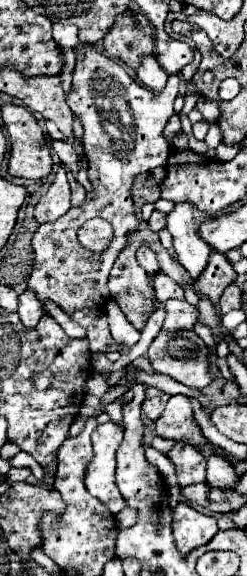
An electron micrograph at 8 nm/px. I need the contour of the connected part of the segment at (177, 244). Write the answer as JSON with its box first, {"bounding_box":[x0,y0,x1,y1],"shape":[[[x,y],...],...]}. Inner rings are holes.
{"bounding_box":[167,202,211,280],"shape":[[[189,202],[175,204],[175,210],[167,216],[167,228],[173,236],[173,248],[179,256],[179,264],[197,280],[209,262],[211,246],[201,240],[193,226],[193,210]]]}

